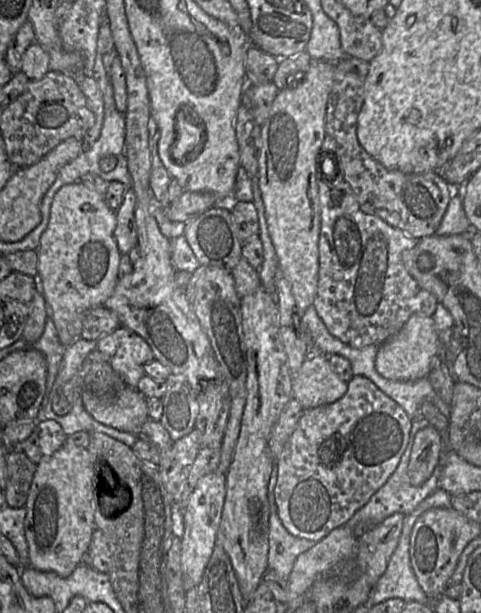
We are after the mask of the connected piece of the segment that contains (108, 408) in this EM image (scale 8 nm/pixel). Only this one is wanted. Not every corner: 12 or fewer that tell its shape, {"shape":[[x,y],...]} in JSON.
{"shape":[[124,386],[110,397],[81,393],[98,422],[138,435],[146,397]]}

